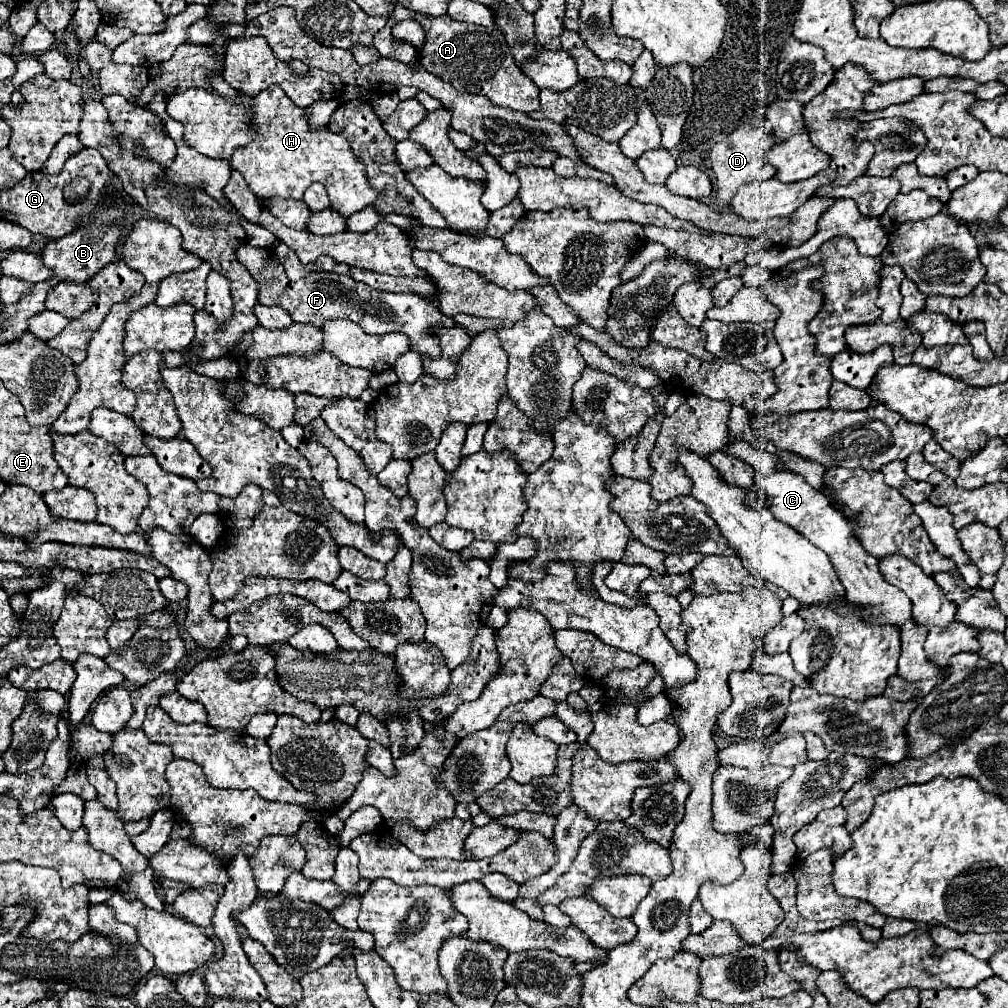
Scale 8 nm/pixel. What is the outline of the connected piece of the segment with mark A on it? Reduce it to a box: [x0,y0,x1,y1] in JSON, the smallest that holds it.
[418,15,540,115]

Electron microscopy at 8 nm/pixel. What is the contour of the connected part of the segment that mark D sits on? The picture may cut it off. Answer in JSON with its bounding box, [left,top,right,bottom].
[710,129,776,209]

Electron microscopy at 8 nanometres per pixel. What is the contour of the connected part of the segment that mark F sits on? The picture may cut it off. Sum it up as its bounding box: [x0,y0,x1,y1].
[238,245,456,357]

